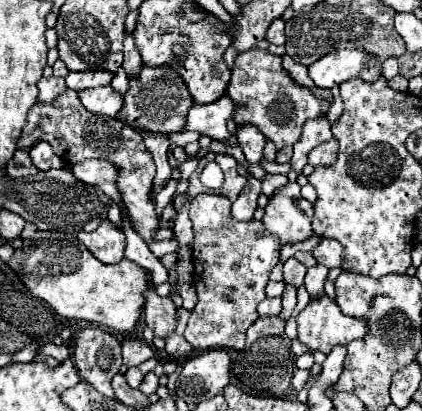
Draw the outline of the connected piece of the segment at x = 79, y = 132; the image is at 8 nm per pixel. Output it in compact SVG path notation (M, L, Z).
M65 89L55 101L51 101L51 103L37 101L31 107L31 113L27 115L23 133L17 139L17 149L29 151L39 141L47 141L53 147L55 155L61 157L67 165L85 161L87 155L103 157L105 161L113 163L119 171L115 183L117 183L123 203L129 209L129 215L135 223L135 231L143 239L153 241L153 235L159 229L159 221L155 215L155 203L149 201L147 193L151 191L151 181L155 177L155 165L143 145L143 137L139 133L135 133L135 129L115 121L113 117L99 117L95 113L87 113L87 109L83 109L83 105L79 105L77 93L71 89Z

